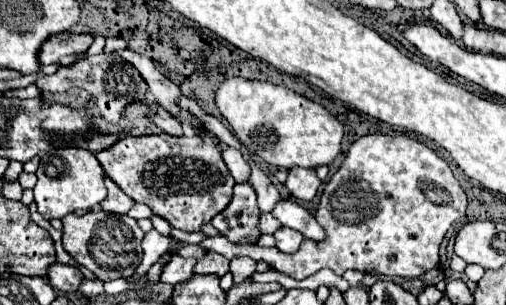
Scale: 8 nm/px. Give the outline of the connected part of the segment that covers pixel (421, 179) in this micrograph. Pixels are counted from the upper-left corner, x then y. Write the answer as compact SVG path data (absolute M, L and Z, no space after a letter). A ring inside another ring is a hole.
M375 133L359 137L355 143L351 143L339 171L323 187L315 219L325 229L325 239L321 241L307 239L301 243L297 253L283 253L277 247L259 247L259 245L239 247L231 245L223 237L205 239L199 245L203 249L211 249L225 255L227 259L231 259L233 255L249 255L253 259L261 259L269 263L271 269L285 273L297 281L317 273L323 267L329 267L337 275L343 275L347 269L357 269L361 273L379 273L389 277L397 275L413 279L433 269L439 263L439 245L449 227L453 225L453 221L465 215L465 207L467 207L465 191L461 189L449 165L433 149L407 135L389 137Z

